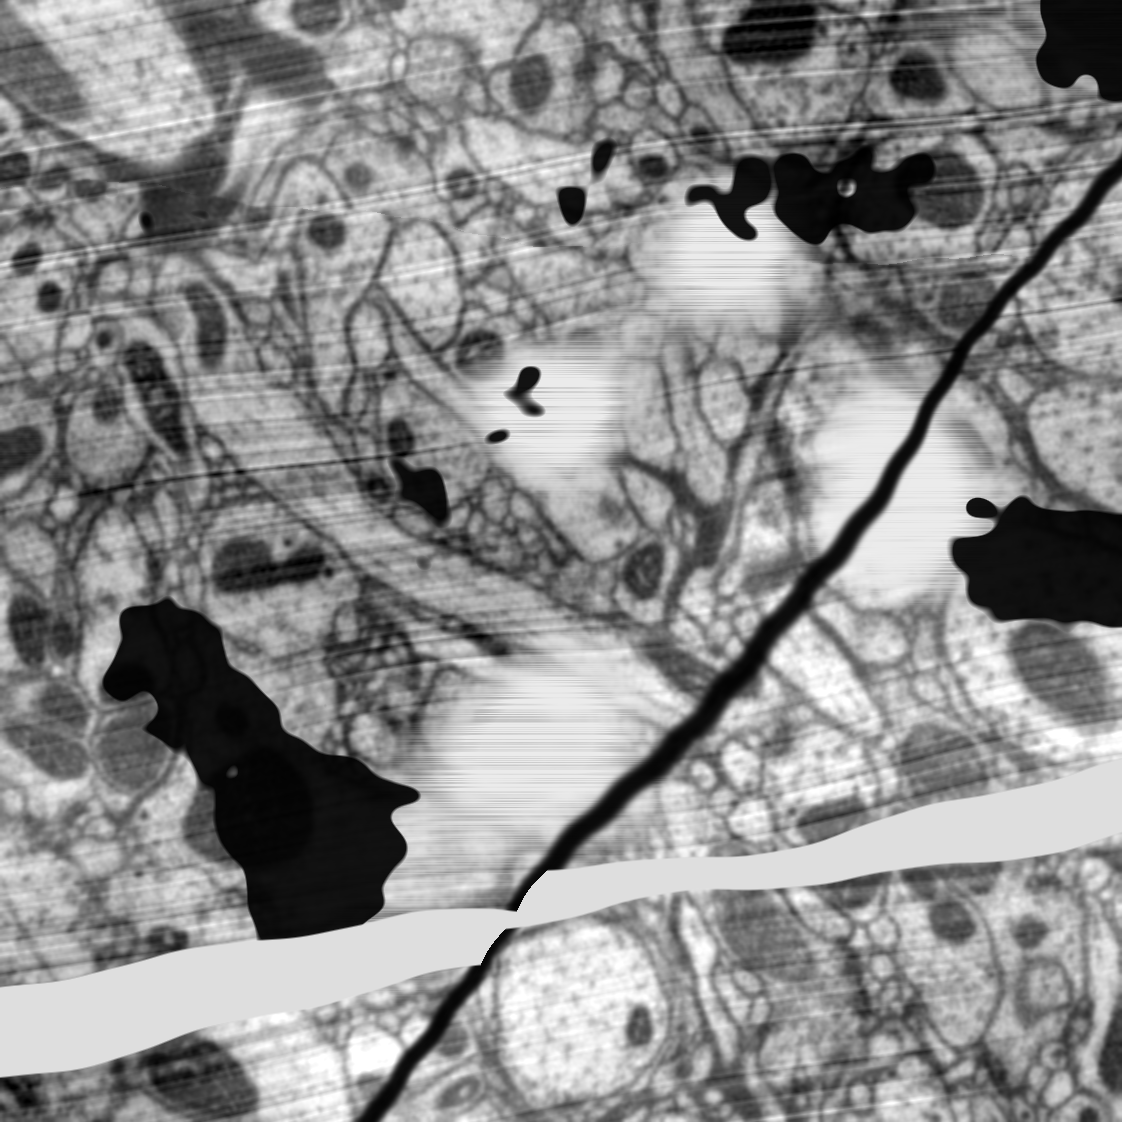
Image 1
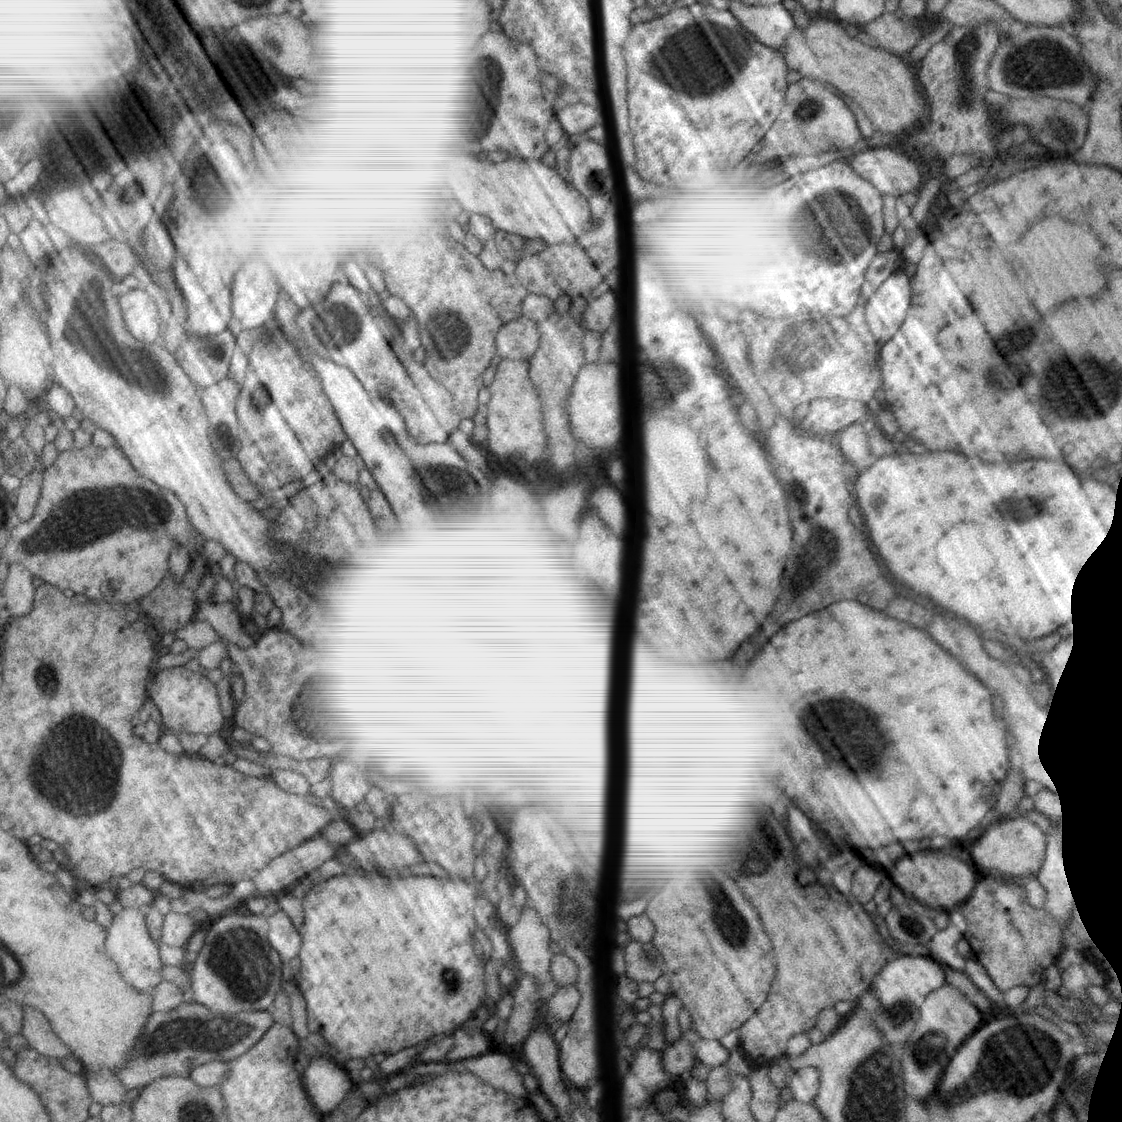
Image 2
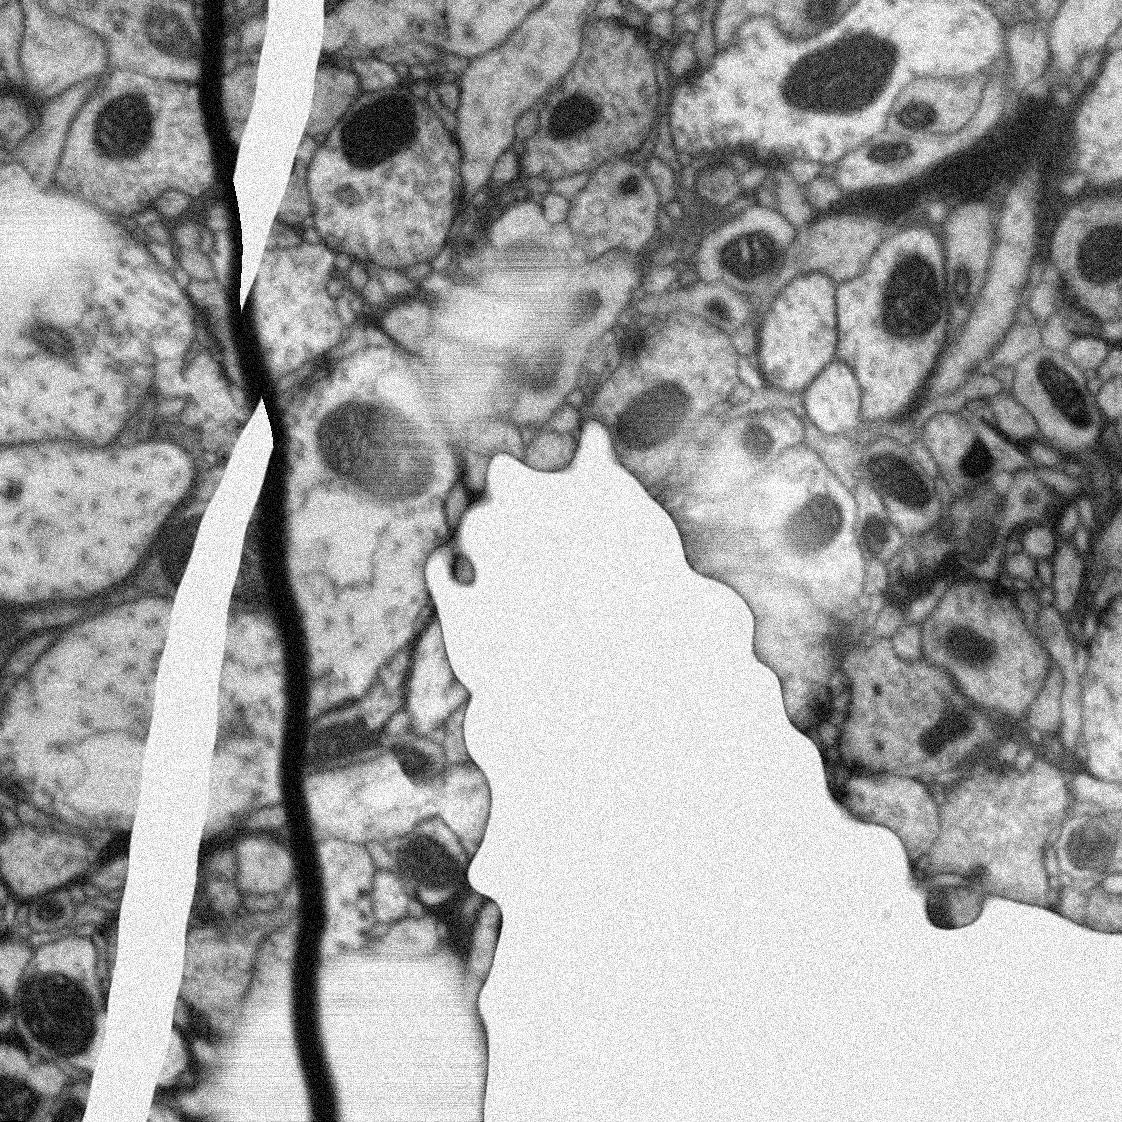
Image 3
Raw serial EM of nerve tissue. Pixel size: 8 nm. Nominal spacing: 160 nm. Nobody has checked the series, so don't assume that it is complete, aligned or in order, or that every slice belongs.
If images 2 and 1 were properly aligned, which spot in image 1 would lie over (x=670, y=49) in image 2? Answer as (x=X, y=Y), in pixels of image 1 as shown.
(x=761, y=22)

